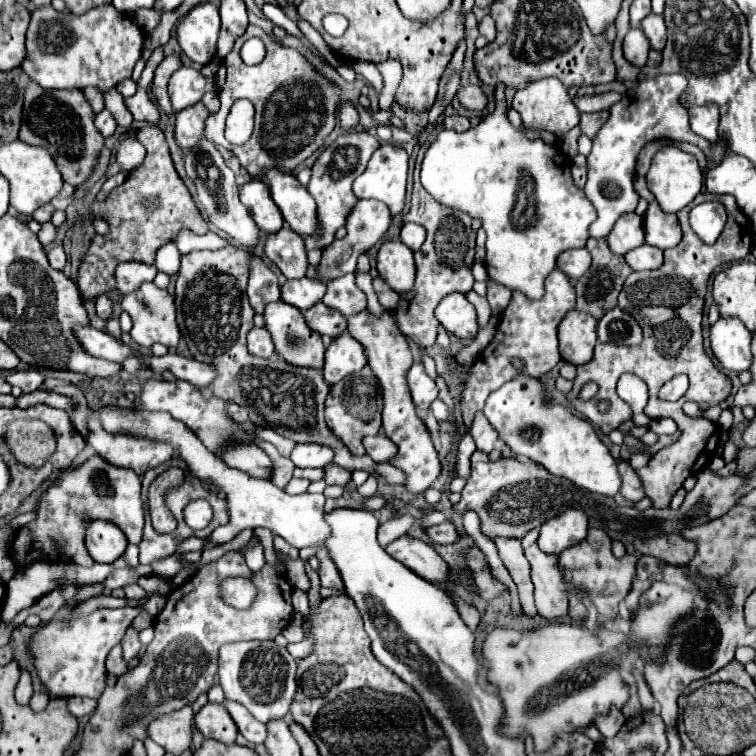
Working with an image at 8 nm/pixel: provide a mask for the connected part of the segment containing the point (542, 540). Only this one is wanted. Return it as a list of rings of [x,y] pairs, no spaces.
[[[576,509],[564,511],[564,515],[558,515],[556,519],[544,523],[544,527],[540,529],[538,547],[544,553],[558,555],[564,549],[584,541],[586,531],[588,531],[588,519],[582,511]]]

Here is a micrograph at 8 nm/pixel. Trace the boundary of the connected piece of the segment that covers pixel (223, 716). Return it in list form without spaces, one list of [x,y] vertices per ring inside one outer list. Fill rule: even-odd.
[[[208,701],[196,713],[194,723],[206,739],[216,739],[216,741],[222,741],[226,745],[232,745],[234,739],[236,739],[236,733],[238,733],[236,723],[228,715],[226,707],[220,705],[220,703],[210,703]]]

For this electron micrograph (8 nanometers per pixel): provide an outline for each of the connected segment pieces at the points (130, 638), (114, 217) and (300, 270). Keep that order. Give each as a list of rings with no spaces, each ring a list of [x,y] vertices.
[[[132,627],[126,631],[124,639],[122,639],[122,657],[126,663],[130,663],[140,651],[140,641],[138,641],[138,631],[134,631]]]
[[[144,125],[136,133],[136,139],[148,151],[144,163],[134,169],[128,179],[120,187],[116,187],[104,203],[94,201],[92,205],[96,215],[108,219],[110,233],[106,237],[94,235],[88,253],[82,259],[78,287],[88,299],[94,299],[96,295],[114,289],[114,267],[118,263],[140,261],[152,265],[156,251],[168,241],[172,241],[180,229],[190,229],[198,235],[208,231],[208,223],[202,219],[186,185],[174,169],[164,133],[156,125]]]
[[[288,225],[282,231],[268,235],[264,245],[266,257],[278,265],[286,279],[300,279],[306,273],[308,259],[306,249],[302,249],[302,239]]]

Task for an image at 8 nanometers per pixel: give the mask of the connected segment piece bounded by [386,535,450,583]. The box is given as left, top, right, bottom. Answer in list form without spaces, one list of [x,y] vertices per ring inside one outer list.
[[[402,535],[386,547],[386,553],[398,559],[400,563],[404,563],[408,569],[412,569],[416,575],[420,575],[426,581],[442,583],[450,579],[448,567],[442,561],[442,557],[428,543],[420,539]]]

